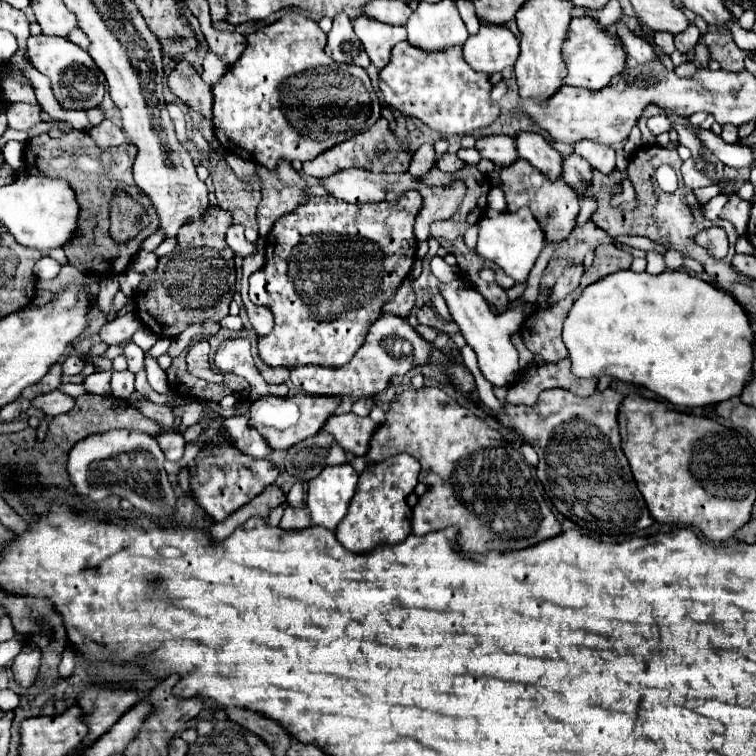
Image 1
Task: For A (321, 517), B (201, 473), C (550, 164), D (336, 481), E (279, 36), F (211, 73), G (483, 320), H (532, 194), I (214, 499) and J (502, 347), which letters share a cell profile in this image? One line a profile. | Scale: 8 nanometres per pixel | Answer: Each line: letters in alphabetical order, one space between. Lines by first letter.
A D
B I
C
E
F
G J
H

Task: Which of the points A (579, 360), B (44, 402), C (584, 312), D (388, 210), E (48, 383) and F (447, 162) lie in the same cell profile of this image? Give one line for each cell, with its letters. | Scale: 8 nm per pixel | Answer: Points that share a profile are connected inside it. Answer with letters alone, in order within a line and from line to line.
A C
B
D
E
F

